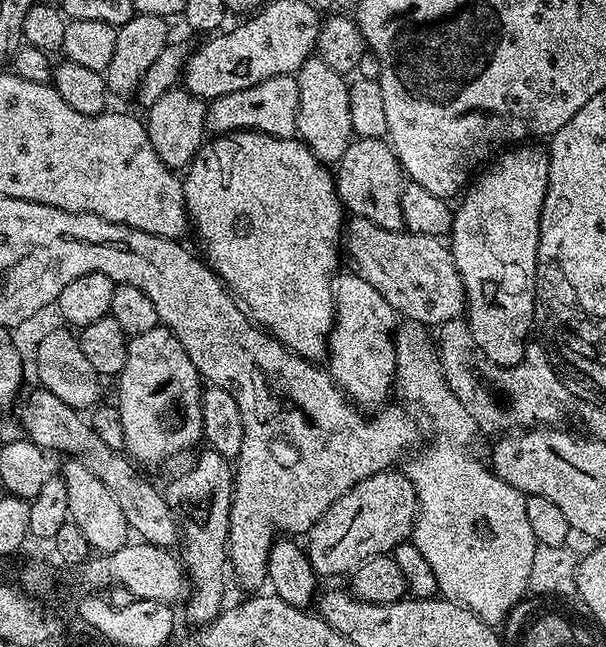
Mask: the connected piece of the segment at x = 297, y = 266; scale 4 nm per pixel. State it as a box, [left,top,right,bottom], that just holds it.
[182,132,346,362]

